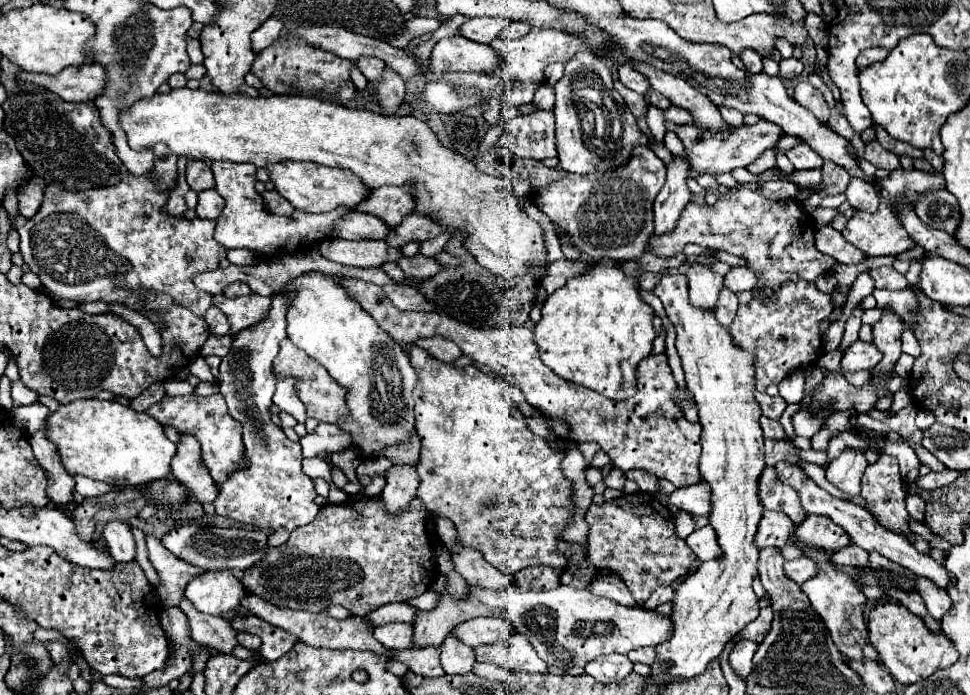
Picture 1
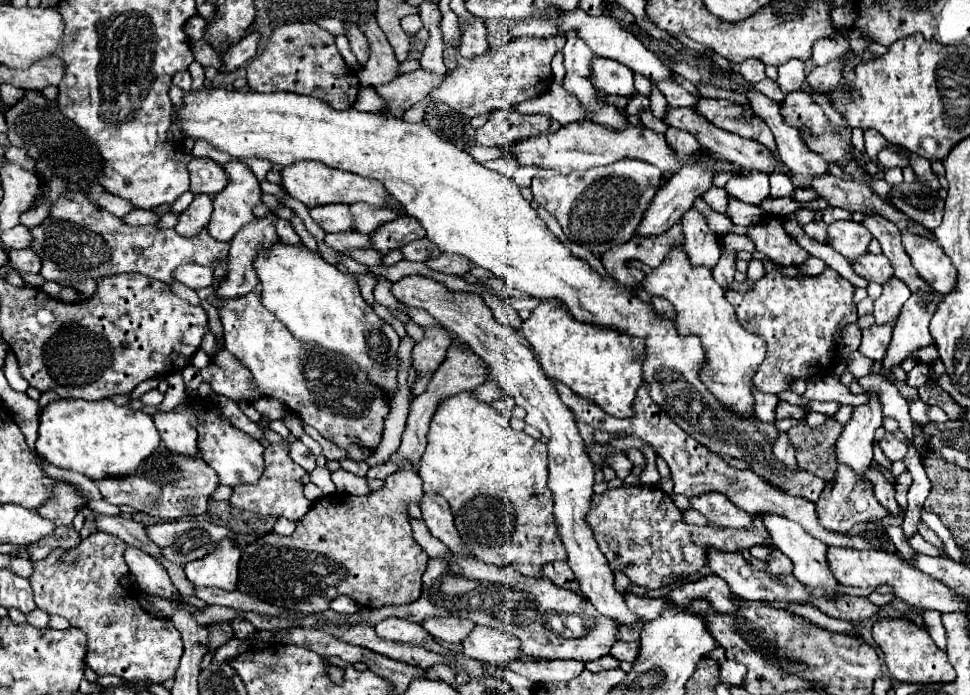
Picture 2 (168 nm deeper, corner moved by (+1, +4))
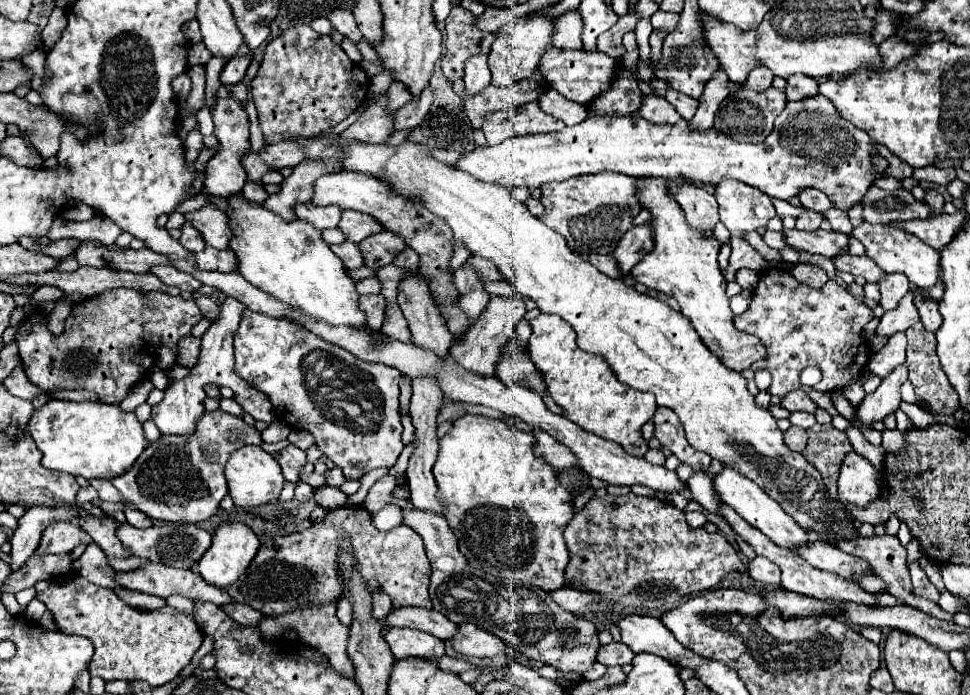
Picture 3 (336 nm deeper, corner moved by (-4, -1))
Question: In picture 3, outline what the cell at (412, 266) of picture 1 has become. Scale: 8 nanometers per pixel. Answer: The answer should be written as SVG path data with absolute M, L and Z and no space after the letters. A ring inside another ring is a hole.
M473 255L473 257L469 257L469 263L477 267L483 281L505 281L505 277L501 277L501 271L495 269L493 261L485 261L483 257Z

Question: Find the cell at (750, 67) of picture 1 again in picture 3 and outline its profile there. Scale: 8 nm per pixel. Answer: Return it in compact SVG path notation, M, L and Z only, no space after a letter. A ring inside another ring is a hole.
M757 67L757 69L753 69L753 71L749 73L749 77L747 77L747 81L745 81L745 87L753 89L753 91L765 91L765 89L771 87L773 77L775 77L775 75L773 75L767 67Z

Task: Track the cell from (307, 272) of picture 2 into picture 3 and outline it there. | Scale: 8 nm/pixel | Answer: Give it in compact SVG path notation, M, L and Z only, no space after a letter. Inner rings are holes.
M243 195L229 197L227 201L231 209L229 249L239 259L239 273L251 285L329 325L365 325L365 315L357 307L359 293L355 283L347 275L341 259L323 241L319 229L301 219L285 223L277 213L269 213L269 209L247 201Z

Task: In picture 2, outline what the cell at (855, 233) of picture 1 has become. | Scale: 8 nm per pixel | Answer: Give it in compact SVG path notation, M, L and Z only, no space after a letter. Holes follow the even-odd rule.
M838 220L828 226L830 246L846 256L846 260L858 260L868 252L868 244L872 240L872 234L868 228L864 228L862 222L854 220Z

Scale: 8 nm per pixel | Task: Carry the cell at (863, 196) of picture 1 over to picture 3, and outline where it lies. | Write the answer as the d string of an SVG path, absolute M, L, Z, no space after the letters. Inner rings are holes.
M917 297L915 303L917 303L919 315L921 315L921 323L925 325L925 329L935 333L941 327L941 313L937 309L937 303L935 301L927 301L925 297Z

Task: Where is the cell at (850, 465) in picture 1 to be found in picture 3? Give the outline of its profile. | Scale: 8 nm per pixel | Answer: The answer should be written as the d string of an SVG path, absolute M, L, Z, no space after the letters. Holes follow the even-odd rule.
M897 365L893 369L893 373L889 373L881 385L877 387L875 393L869 395L869 399L865 399L861 403L861 407L857 409L859 417L863 423L871 425L873 421L881 421L885 415L895 413L899 403L901 403L901 395L899 395L899 387L901 383L907 381L907 365Z

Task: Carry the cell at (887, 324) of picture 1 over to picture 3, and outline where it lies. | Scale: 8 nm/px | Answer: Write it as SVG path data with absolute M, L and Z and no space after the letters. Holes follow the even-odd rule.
M891 273L885 275L879 283L879 291L881 291L881 307L885 311L891 311L897 307L897 303L907 295L909 291L909 279L903 273Z

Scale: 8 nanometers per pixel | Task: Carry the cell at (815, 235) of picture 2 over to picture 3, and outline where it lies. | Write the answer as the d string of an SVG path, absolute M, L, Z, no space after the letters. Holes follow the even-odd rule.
M803 211L797 217L797 229L801 229L801 231L815 231L815 229L819 229L821 221L823 221L823 215L813 213L813 211Z

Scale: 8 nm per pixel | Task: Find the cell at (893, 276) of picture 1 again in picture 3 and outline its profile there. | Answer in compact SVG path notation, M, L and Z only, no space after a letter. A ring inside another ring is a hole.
M843 253L843 255L837 255L833 263L837 271L847 271L853 277L863 277L865 281L871 281L871 283L877 283L885 275L885 271L873 265L869 257L855 257L855 255Z

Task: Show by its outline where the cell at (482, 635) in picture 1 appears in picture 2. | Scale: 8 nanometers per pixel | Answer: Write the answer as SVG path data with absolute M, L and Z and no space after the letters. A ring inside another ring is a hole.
M432 618L432 620L424 620L422 624L434 638L448 642L448 644L460 644L468 632L472 632L472 628L476 624L472 624L466 618Z

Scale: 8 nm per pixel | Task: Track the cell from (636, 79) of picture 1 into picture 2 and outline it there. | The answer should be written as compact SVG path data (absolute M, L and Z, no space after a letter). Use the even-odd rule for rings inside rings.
M594 58L592 82L596 84L596 88L616 96L628 96L634 92L634 72L624 64L618 64L616 60Z

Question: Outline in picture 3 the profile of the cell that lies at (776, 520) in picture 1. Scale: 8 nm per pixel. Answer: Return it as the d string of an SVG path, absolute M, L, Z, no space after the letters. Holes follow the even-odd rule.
M639 495L591 497L567 529L569 565L565 587L601 595L597 613L643 615L679 597L713 589L727 573L739 571L739 555L723 533L691 529L683 511L667 501Z

